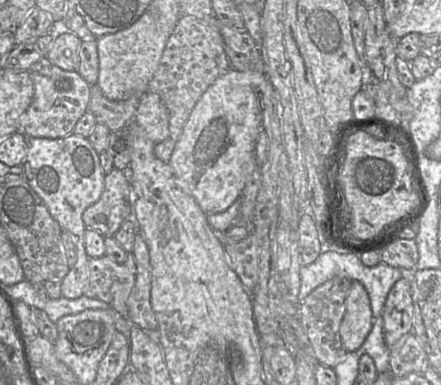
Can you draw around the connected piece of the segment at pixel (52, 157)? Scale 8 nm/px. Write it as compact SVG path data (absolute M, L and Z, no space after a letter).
M75 134L56 139L28 138L28 152L21 166L23 176L62 230L76 237L77 261L61 280L61 294L67 299L79 298L88 287L90 259L85 249L84 235L87 227L82 215L100 199L105 185L106 174L101 167L99 153L87 138Z

